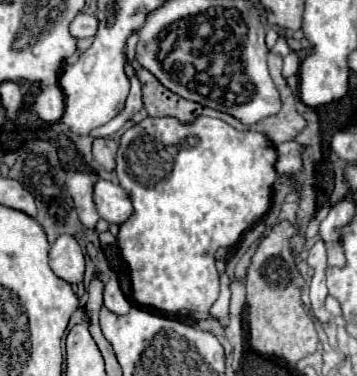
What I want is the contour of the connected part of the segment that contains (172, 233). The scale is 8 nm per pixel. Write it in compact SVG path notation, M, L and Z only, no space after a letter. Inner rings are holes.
M147 116L123 132L115 160L119 184L133 202L133 214L117 232L117 246L131 274L133 298L141 306L165 314L175 314L179 310L209 312L219 296L215 252L223 246L235 246L271 208L271 192L277 178L277 148L265 134L239 132L219 118L197 116L193 122L185 124L171 116Z

